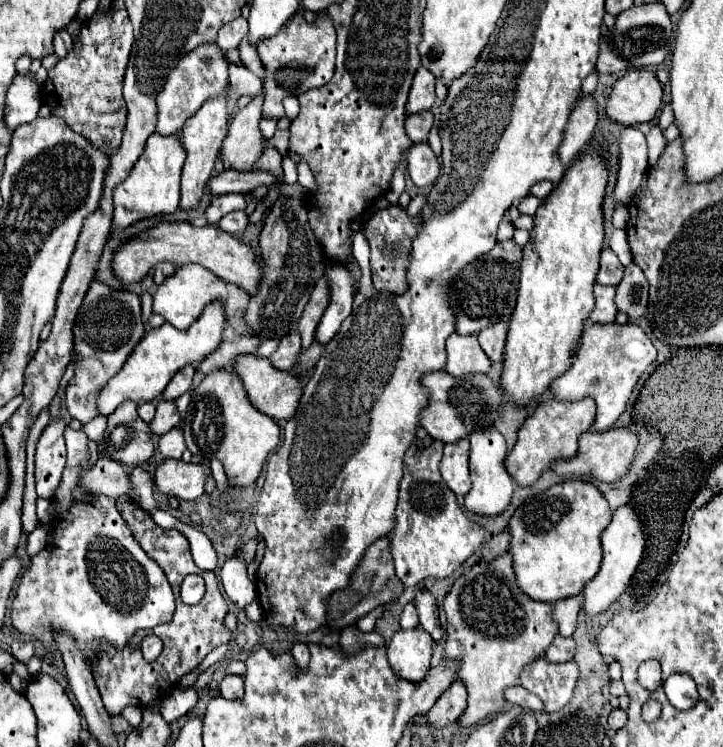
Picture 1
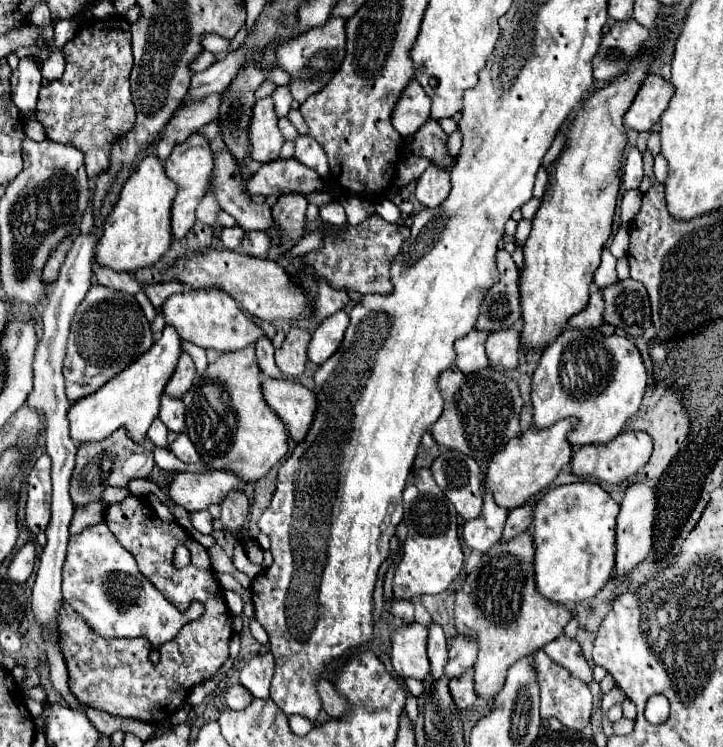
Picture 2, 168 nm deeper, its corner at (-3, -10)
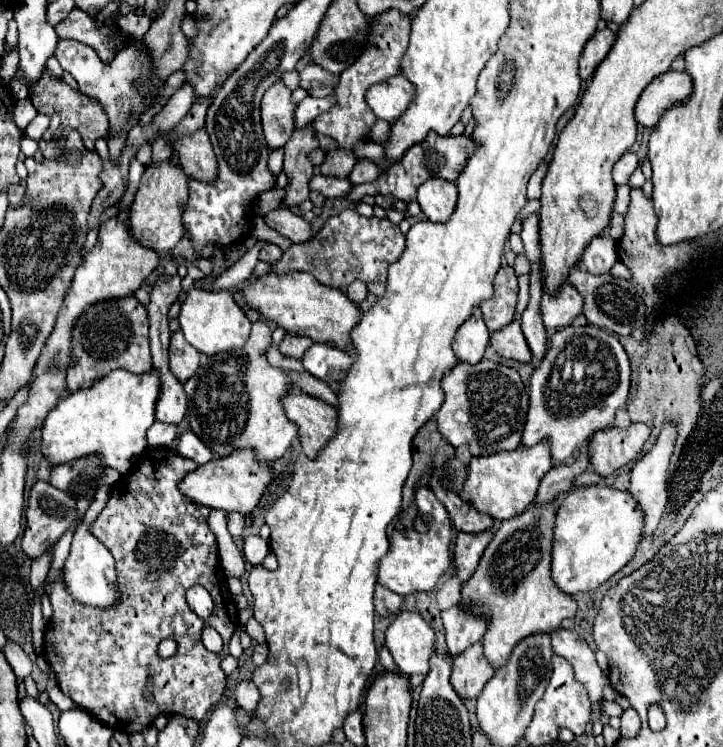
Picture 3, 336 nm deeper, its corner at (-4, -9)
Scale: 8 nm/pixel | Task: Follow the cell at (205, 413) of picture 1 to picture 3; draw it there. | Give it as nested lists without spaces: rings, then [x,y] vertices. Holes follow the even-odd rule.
[[[266,322],[252,324],[252,334],[236,352],[216,354],[212,366],[208,360],[184,382],[188,394],[192,432],[214,452],[216,458],[228,456],[240,448],[254,448],[260,462],[274,462],[290,448],[298,426],[286,418],[282,396],[292,390],[286,370],[270,366],[266,352],[272,346],[272,330]]]

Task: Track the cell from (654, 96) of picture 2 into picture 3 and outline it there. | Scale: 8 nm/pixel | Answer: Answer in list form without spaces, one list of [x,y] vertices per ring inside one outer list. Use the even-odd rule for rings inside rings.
[[[666,72],[654,78],[654,82],[644,88],[642,96],[636,104],[636,120],[642,126],[654,128],[660,120],[660,116],[672,108],[674,104],[680,104],[692,94],[692,78],[688,72]]]

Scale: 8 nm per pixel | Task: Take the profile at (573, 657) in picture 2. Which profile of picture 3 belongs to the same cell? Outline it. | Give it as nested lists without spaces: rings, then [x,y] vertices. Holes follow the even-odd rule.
[[[556,628],[552,632],[552,646],[558,656],[564,656],[572,664],[576,680],[588,688],[588,696],[592,696],[592,700],[600,700],[602,688],[608,682],[608,676],[598,666],[594,652],[586,644],[586,640],[576,630]],[[590,684],[600,684],[600,688],[598,686],[592,688]]]

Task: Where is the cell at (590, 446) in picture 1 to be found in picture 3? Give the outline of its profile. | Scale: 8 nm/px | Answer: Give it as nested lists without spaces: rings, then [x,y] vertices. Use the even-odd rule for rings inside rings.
[[[630,424],[628,428],[600,430],[590,440],[590,462],[600,476],[608,476],[628,462],[636,460],[650,438],[646,424]]]

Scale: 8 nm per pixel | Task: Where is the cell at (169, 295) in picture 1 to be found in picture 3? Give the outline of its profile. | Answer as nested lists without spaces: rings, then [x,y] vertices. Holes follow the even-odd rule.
[[[192,288],[182,302],[180,310],[180,328],[184,332],[184,338],[200,352],[214,356],[218,352],[228,352],[232,348],[244,346],[244,342],[250,336],[250,320],[244,314],[244,310],[234,302],[232,294],[228,290],[218,290],[218,292],[208,292],[208,290],[198,290]]]

